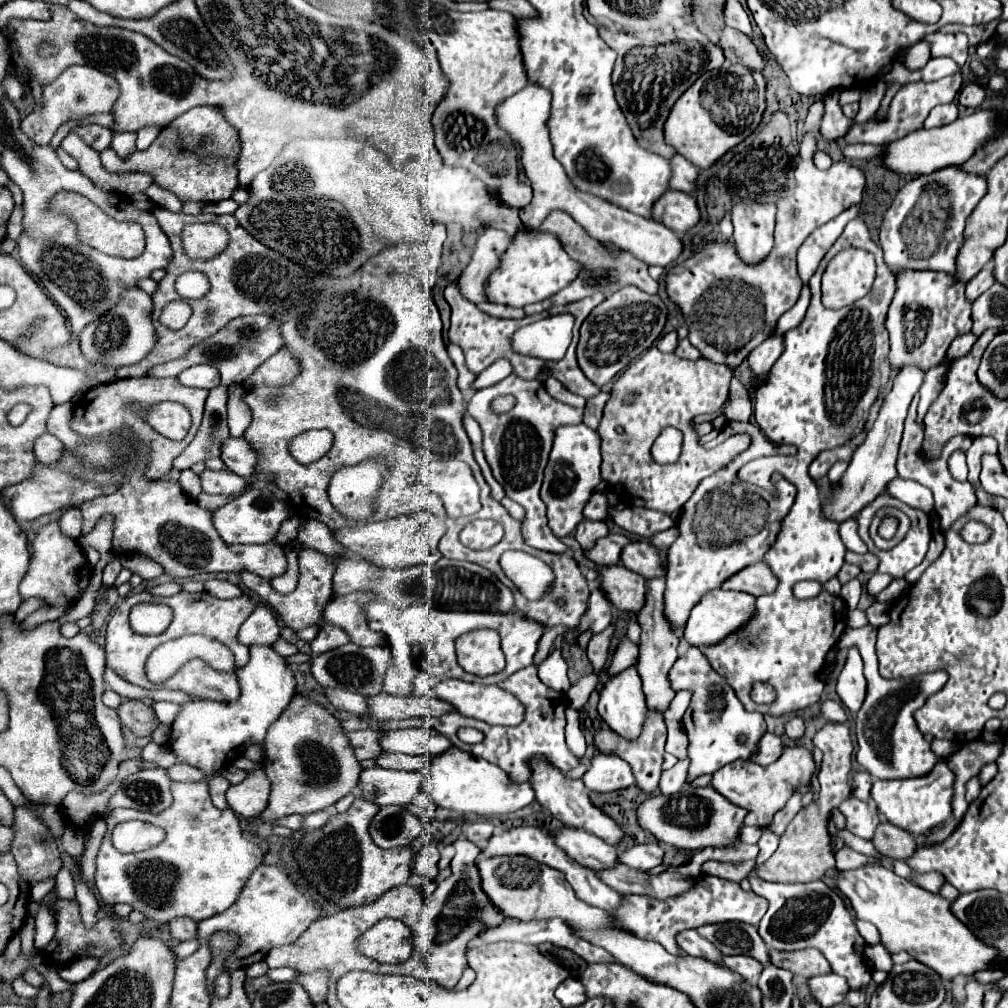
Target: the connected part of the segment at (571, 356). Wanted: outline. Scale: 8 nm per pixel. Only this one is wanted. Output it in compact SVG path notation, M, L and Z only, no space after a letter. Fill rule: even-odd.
M574 338L574 342L572 342L572 346L568 348L566 356L564 356L560 362L548 364L548 372L550 372L552 378L556 378L558 382L562 382L562 386L564 386L566 390L570 390L570 392L574 392L574 394L578 394L578 396L584 396L584 398L592 398L592 396L596 396L596 394L600 392L600 388L594 386L594 384L582 374L582 370L578 368L574 350L576 350L576 338Z

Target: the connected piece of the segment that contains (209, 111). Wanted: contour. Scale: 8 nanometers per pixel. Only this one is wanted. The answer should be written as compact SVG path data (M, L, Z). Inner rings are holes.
M198 106L184 112L168 128L164 128L160 132L160 138L156 138L148 150L138 150L130 158L122 160L112 148L106 148L102 150L100 158L102 166L108 172L150 172L158 186L174 192L180 200L218 202L230 198L232 190L238 186L238 144L238 132L224 120L218 108Z

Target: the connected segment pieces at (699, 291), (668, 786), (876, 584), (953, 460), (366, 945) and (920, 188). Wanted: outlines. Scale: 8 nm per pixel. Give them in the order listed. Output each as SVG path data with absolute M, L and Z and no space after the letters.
M822 100L814 102L808 110L804 140L796 164L796 188L792 196L778 200L774 248L758 264L744 264L732 240L710 240L690 256L676 264L666 274L668 298L682 310L684 324L688 326L688 340L700 350L702 358L722 362L728 368L738 368L748 354L760 346L776 328L778 318L788 312L802 288L796 270L796 252L812 230L826 224L840 212L860 204L864 190L864 174L860 168L836 162L828 170L818 170L812 162L816 150L818 124L822 118Z
M688 758L678 760L670 770L662 772L662 776L660 776L660 792L664 796L676 794L684 786L686 774L688 774Z
M874 572L872 578L868 580L868 592L870 592L870 596L876 596L878 592L882 592L890 582L892 582L892 576L890 574Z
M954 452L948 460L948 470L952 474L954 480L960 480L964 482L966 480L966 474L968 474L968 468L966 468L966 460L964 460L964 452Z
M380 920L360 936L358 952L382 964L402 964L412 954L412 932L406 924L396 928L394 920Z
M958 166L944 168L944 172L934 172L930 176L918 176L900 188L880 228L880 246L890 272L894 276L900 270L954 272L954 254L958 254L958 248L962 246L966 216L970 216L984 194L986 178L962 176Z

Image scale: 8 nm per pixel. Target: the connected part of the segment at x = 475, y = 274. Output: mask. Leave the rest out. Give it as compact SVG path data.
M495 229L485 230L479 236L471 262L466 266L466 270L462 270L462 278L456 280L458 290L468 302L478 304L486 300L486 276L490 274L490 268L498 264L502 252L508 248L512 240L513 238L504 231Z

